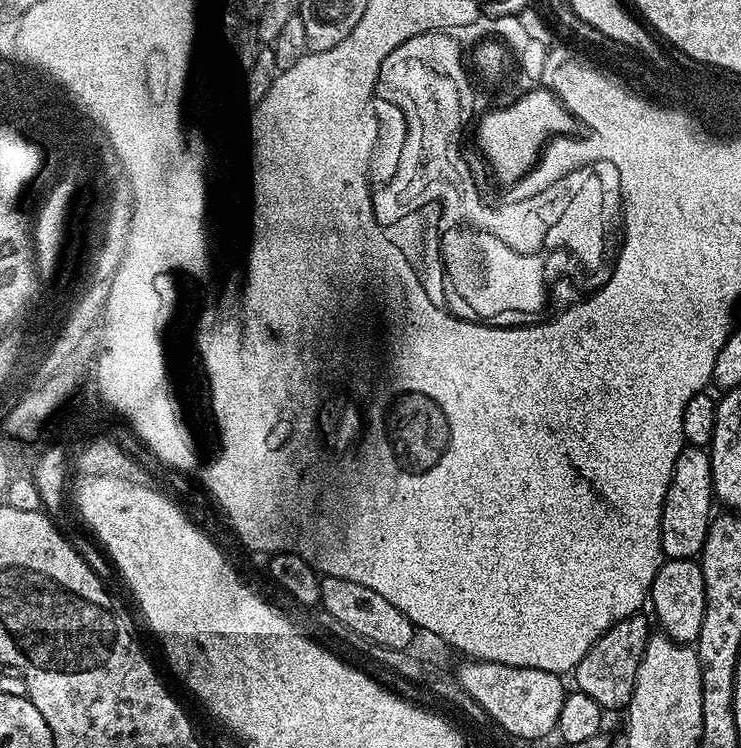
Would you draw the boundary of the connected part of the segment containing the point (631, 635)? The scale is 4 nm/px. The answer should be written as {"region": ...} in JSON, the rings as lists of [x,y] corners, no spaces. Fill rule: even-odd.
{"region":[[[637,614],[618,622],[609,632],[602,634],[602,638],[584,655],[584,661],[574,670],[575,687],[594,698],[594,702],[598,702],[605,710],[627,709],[632,701],[636,675],[640,670],[649,639],[648,620],[644,614]]]}

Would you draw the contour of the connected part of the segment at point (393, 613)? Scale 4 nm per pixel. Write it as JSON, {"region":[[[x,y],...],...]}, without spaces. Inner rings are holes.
{"region":[[[324,576],[320,586],[320,597],[323,609],[339,622],[349,628],[353,637],[361,636],[369,640],[372,646],[393,648],[396,651],[409,651],[418,637],[418,629],[415,624],[394,606],[389,597],[382,594],[374,594],[374,590],[366,590],[366,586],[358,586],[357,582],[346,582],[342,578]]]}

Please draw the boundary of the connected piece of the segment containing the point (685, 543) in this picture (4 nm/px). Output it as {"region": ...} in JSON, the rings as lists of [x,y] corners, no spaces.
{"region":[[[688,446],[680,453],[674,468],[668,498],[662,518],[662,546],[669,560],[690,560],[704,550],[708,528],[714,519],[714,493],[712,491],[712,457],[703,447]]]}

